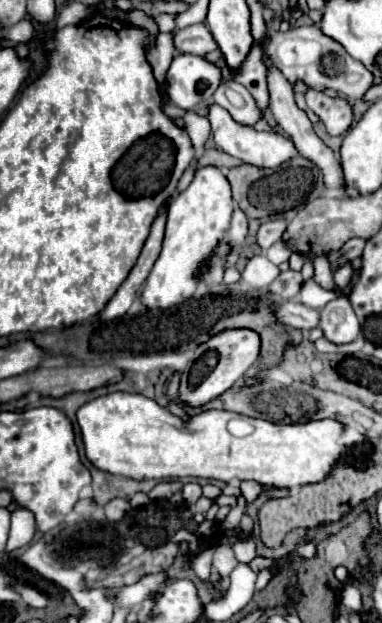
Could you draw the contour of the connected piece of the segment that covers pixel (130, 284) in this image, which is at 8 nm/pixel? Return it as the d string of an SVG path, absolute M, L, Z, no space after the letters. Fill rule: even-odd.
M162 206L160 214L156 216L150 236L142 248L142 254L136 262L136 266L132 268L132 272L128 274L128 278L122 282L122 286L116 290L116 294L110 298L110 302L106 304L106 308L100 312L100 320L108 322L108 320L116 320L120 316L124 316L128 312L128 308L132 306L132 302L138 298L138 292L144 284L144 280L148 278L160 248L162 248L162 240L164 240L164 226L166 226L166 216L168 216L168 206Z

